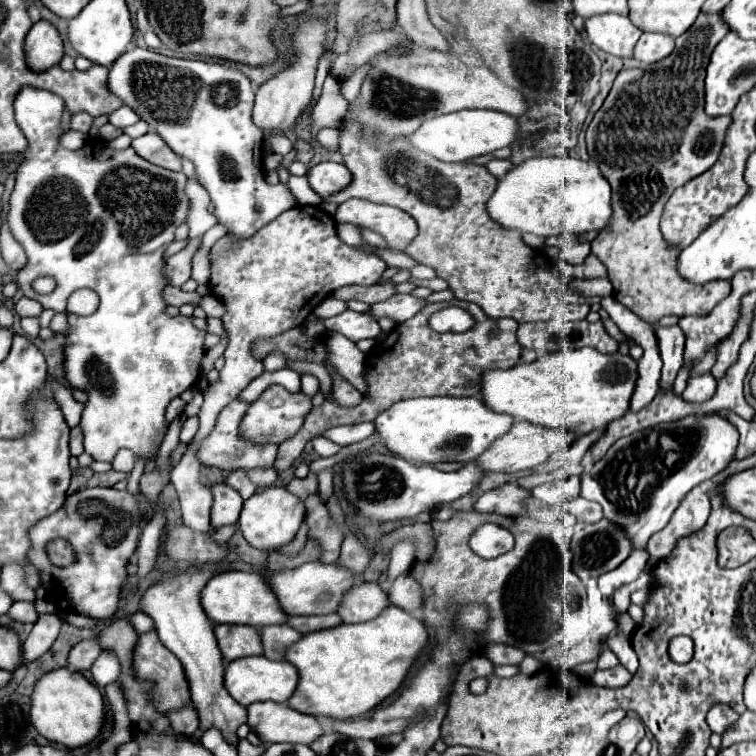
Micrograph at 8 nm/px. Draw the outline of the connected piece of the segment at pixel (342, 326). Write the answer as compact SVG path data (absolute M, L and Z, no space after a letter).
M346 310L334 318L322 320L322 324L326 326L326 330L336 330L348 336L352 342L358 342L362 338L376 338L380 334L380 326L376 318L372 318L372 314L368 312L358 314L358 312Z

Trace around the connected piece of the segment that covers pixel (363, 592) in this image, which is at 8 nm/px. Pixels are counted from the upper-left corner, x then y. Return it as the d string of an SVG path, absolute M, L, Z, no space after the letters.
M360 580L352 586L338 606L342 622L366 622L376 618L388 606L388 596L376 582Z

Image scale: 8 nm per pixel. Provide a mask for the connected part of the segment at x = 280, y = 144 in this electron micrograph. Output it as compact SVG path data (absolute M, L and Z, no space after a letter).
M272 132L272 136L266 138L264 142L266 142L266 146L268 146L272 152L282 154L282 156L292 150L292 142L290 142L288 138L284 138L284 134L274 134L274 132Z

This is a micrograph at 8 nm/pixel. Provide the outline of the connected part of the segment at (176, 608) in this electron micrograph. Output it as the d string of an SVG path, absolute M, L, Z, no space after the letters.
M196 570L196 572L174 572L168 574L164 580L156 582L150 586L142 600L140 600L140 612L148 614L154 624L156 632L166 648L170 648L178 660L184 666L190 692L192 692L192 702L198 710L200 718L200 728L192 735L194 742L200 742L205 730L210 727L222 730L222 736L232 744L238 746L238 736L236 730L238 726L246 724L246 708L238 706L234 698L226 692L222 684L222 674L224 674L224 658L220 654L216 636L214 636L214 624L206 618L202 606L200 606L200 590L204 584L210 580L210 576L216 574L216 570Z

